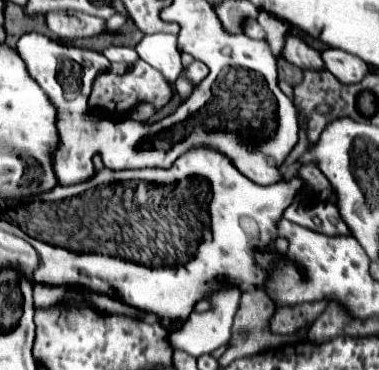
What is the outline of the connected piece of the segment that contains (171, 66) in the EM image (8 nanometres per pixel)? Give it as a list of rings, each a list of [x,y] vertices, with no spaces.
[[[162,32],[144,36],[140,40],[140,44],[136,46],[136,52],[144,62],[148,62],[156,70],[160,70],[168,82],[176,82],[176,78],[182,70],[176,36],[162,34]]]

